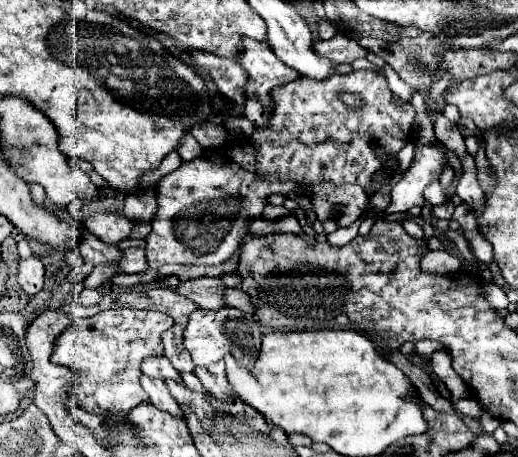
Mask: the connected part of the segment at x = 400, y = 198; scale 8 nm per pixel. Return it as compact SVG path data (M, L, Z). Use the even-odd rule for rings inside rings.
M418 146L410 170L391 191L391 202L386 213L406 212L416 206L422 207L425 202L424 188L436 182L448 164L446 148Z

